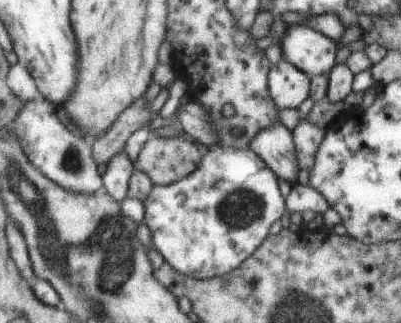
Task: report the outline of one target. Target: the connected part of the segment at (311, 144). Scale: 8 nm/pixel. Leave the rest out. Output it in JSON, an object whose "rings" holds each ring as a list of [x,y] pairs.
{"rings":[[[300,118],[292,129],[292,138],[295,143],[296,161],[299,162],[300,170],[306,172],[312,169],[315,162],[315,154],[326,136],[326,131],[320,129],[310,120]]]}

